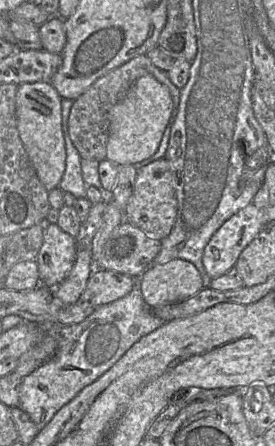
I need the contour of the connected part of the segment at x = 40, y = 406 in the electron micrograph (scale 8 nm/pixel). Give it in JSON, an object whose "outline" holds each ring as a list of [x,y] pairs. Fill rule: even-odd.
{"outline":[[[136,278],[133,289],[123,298],[95,308],[78,324],[58,329],[55,354],[21,381],[19,408],[30,416],[39,430],[43,429],[82,389],[108,371],[138,340],[164,323],[144,301],[140,278]]]}

